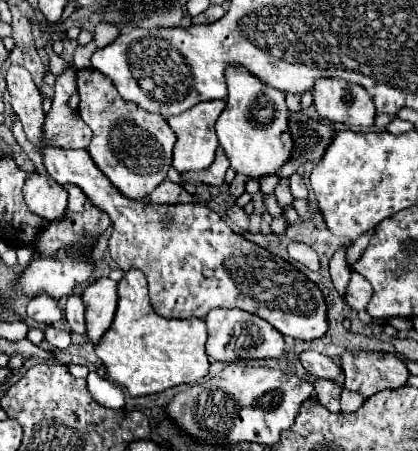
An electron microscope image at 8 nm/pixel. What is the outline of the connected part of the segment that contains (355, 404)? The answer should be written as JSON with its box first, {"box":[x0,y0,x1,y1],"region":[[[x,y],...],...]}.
{"box":[340,389,366,413],"region":[[[344,389],[342,395],[340,395],[340,407],[342,407],[342,413],[354,413],[354,411],[358,411],[358,409],[362,407],[364,401],[366,401],[366,399],[364,399],[362,395]]]}

